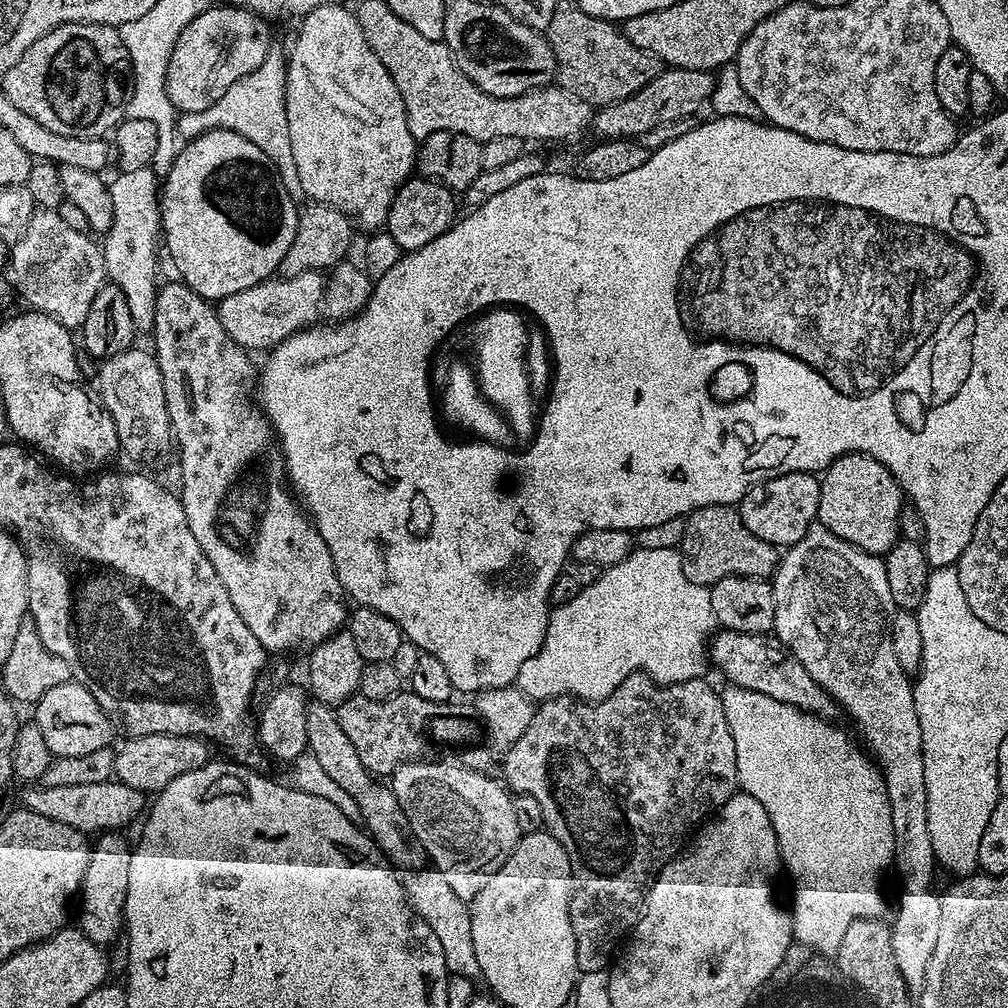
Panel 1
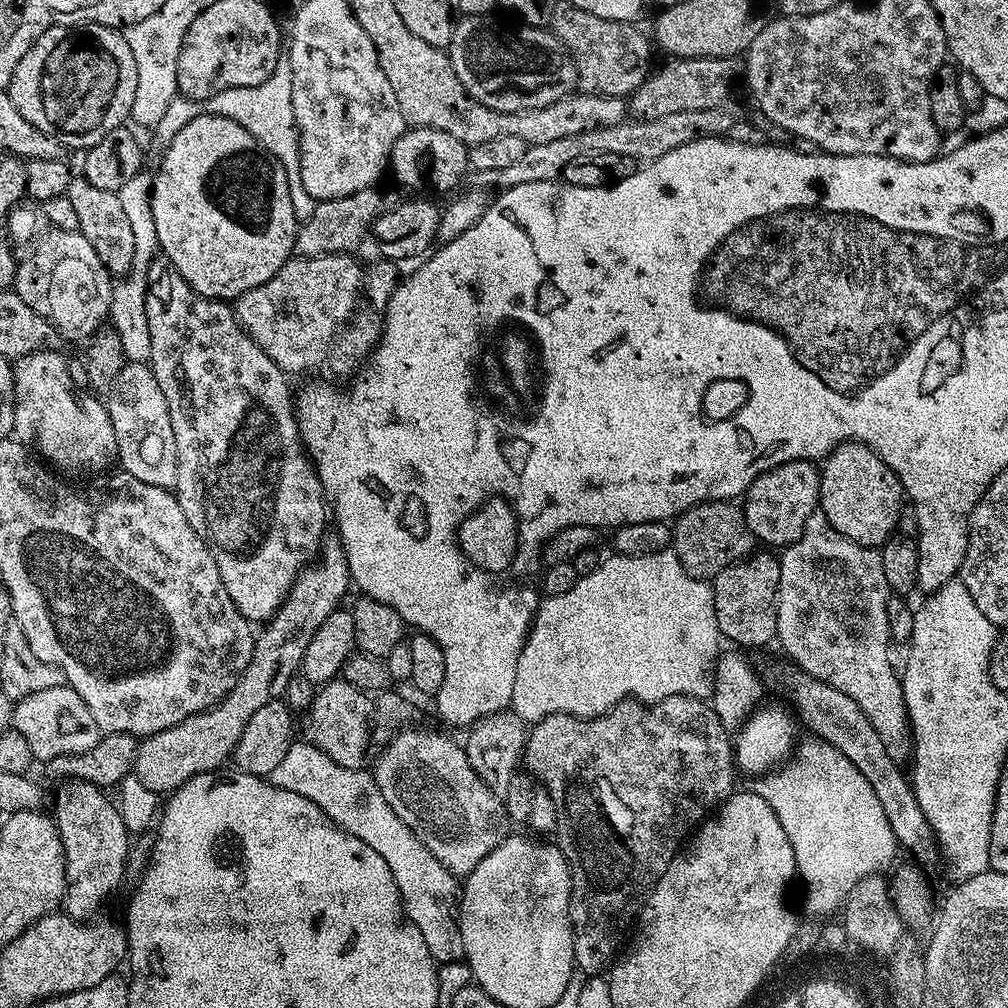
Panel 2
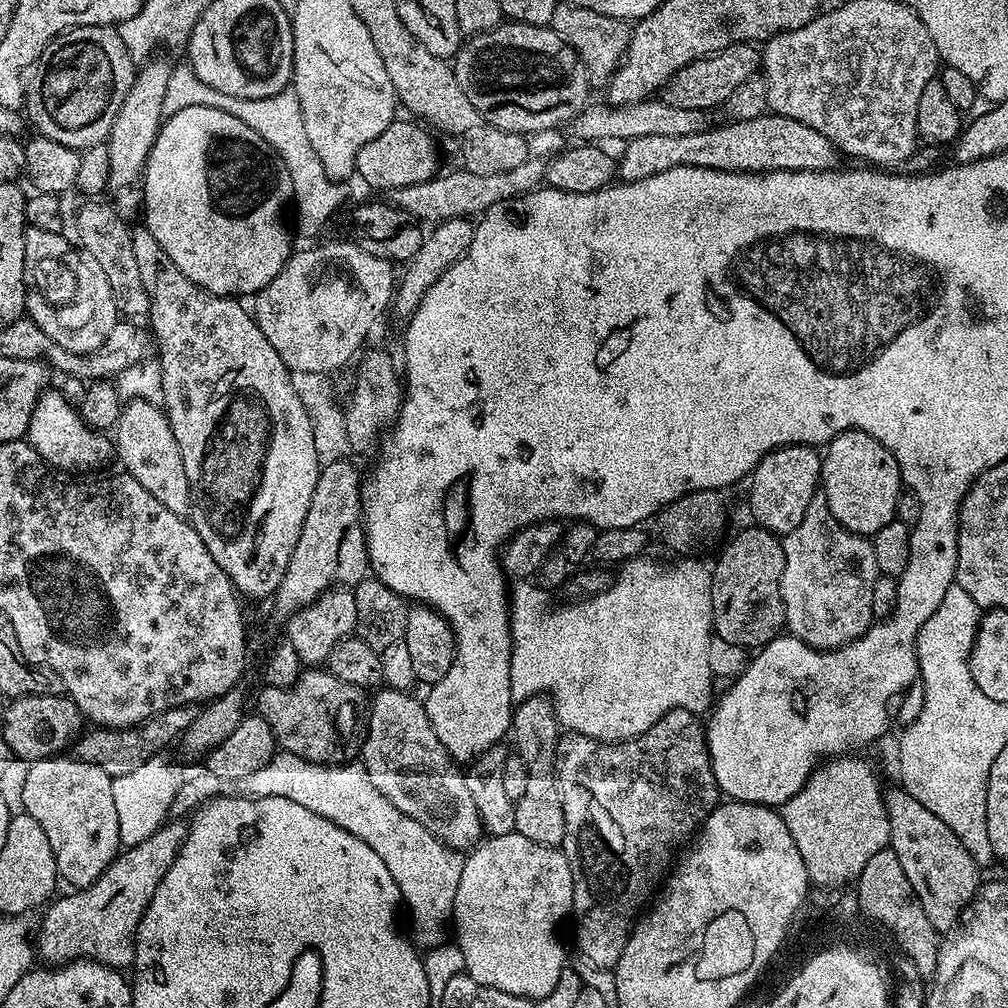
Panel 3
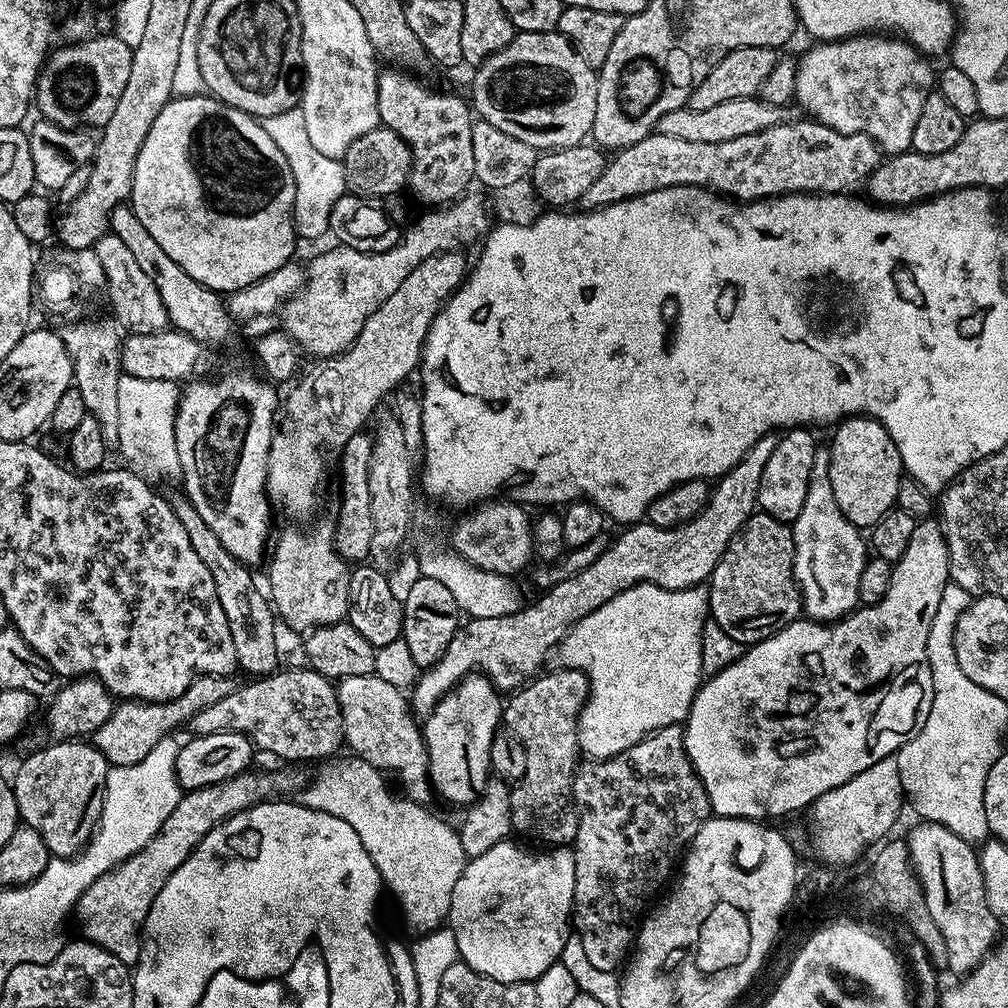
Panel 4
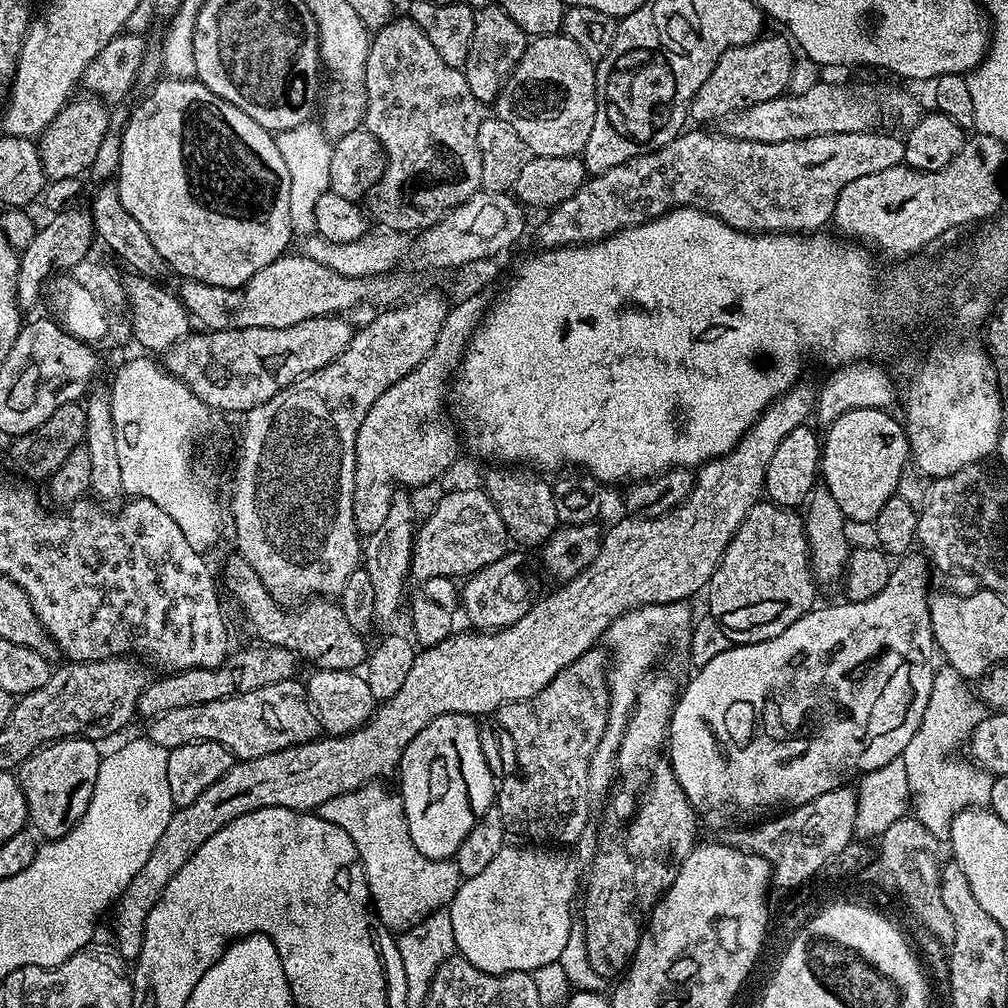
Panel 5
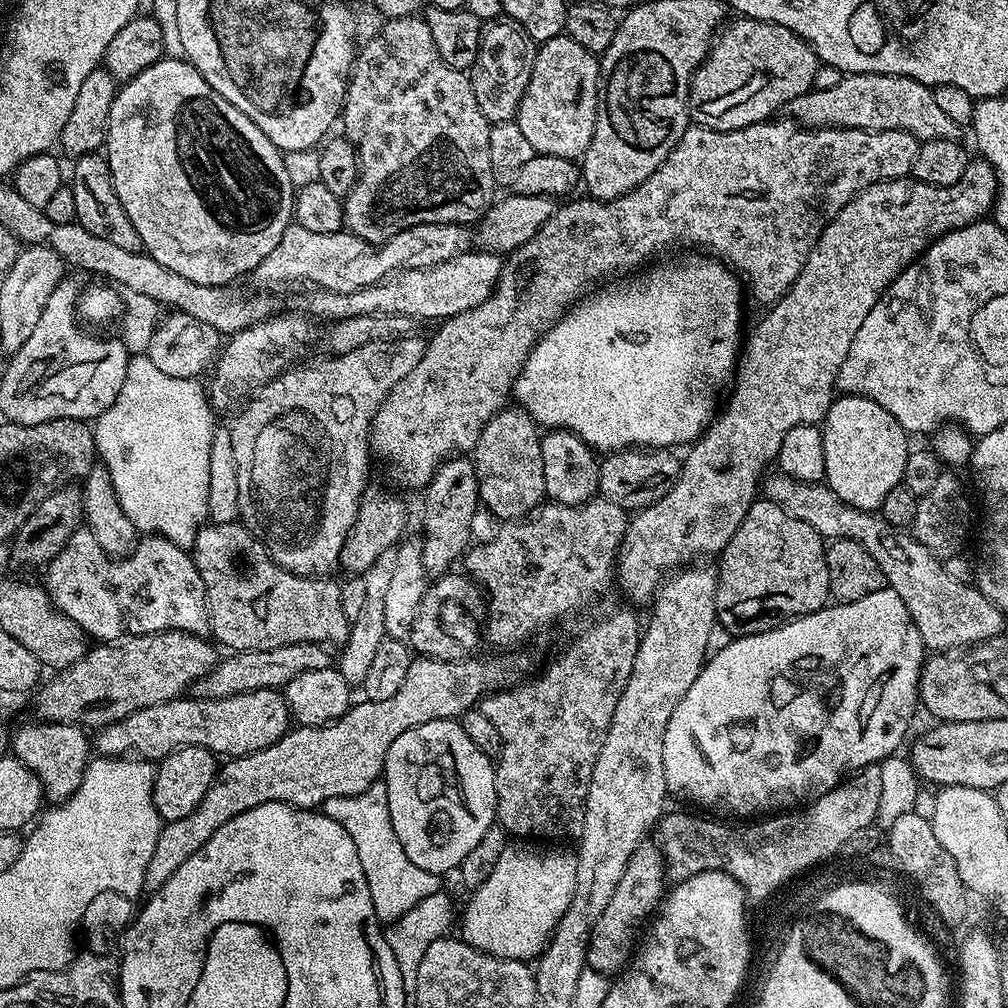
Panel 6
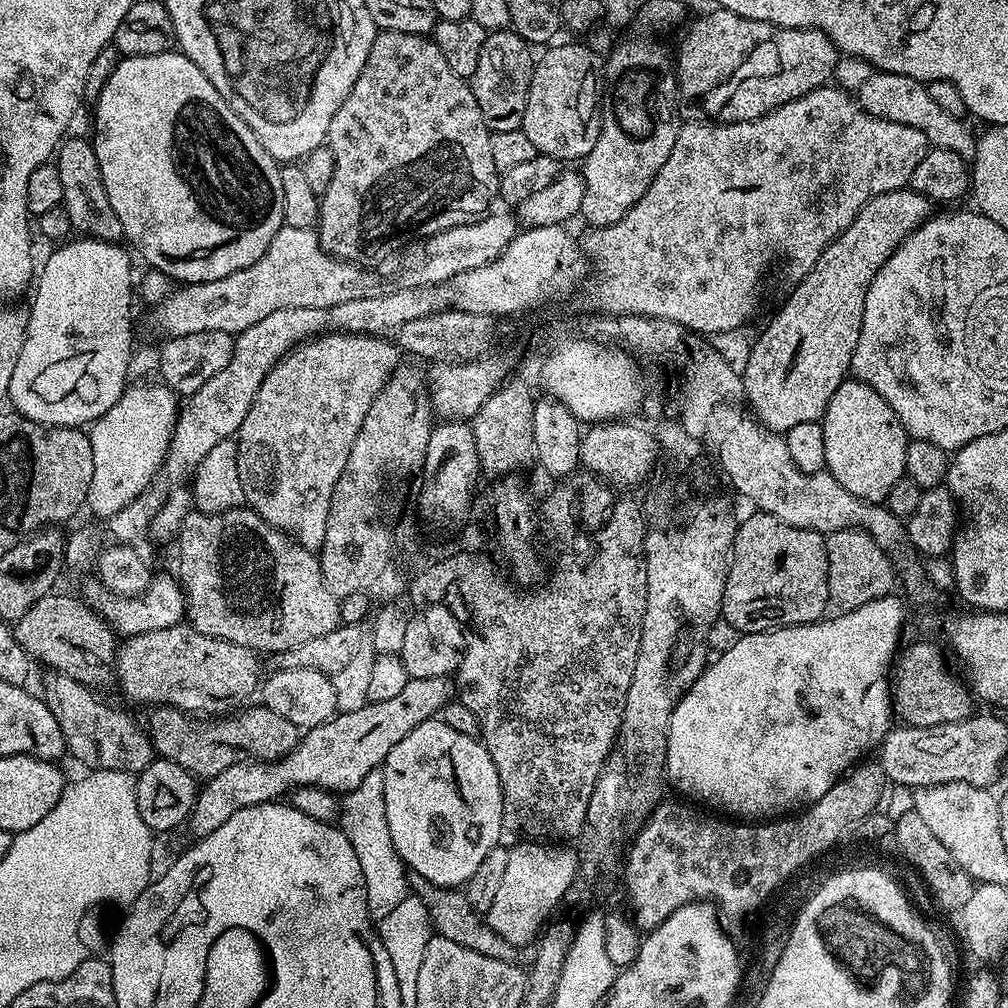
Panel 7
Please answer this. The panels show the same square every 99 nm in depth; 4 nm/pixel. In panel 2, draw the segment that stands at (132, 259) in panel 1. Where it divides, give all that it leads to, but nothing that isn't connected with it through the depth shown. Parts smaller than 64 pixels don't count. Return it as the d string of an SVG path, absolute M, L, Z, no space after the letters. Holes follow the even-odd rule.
M144 175L131 176L121 186L118 193L122 202L122 211L126 214L126 219L130 221L130 230L134 230L134 262L131 272L112 285L108 315L111 328L118 334L118 338L122 338L126 346L132 346L132 344L146 346L150 342L150 322L146 322L146 282L148 281L148 266L158 256L158 245L152 213L153 177Z

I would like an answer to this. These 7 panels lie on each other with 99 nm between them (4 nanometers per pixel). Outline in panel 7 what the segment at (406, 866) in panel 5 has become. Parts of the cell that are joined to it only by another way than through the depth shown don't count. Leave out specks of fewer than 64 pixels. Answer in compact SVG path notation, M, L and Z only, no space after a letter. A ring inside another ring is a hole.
M380 768L370 770L353 792L343 793L338 804L338 826L350 838L358 863L362 865L362 878L366 882L368 914L373 921L386 918L394 906L410 894L410 872L398 854L390 838L390 826L386 826L386 802L384 801L384 773Z

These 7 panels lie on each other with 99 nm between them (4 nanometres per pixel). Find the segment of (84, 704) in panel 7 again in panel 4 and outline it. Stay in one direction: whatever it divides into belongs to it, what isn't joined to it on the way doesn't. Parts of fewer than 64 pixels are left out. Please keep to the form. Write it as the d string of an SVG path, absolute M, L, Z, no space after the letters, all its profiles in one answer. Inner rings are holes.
M307 666L292 668L289 672L284 671L277 670L270 676L253 679L248 682L252 684L246 685L245 688L244 685L237 686L230 694L226 694L226 698L222 698L222 702L214 702L214 706L202 710L202 714L194 714L190 725L191 735L209 736L215 732L240 732L247 736L259 751L261 748L280 760L324 762L335 757L335 752L345 747L344 719L336 697L336 684Z

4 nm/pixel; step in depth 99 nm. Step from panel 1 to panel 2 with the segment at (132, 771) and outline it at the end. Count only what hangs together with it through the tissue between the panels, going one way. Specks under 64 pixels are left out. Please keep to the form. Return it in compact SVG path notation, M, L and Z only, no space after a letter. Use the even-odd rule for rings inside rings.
M335 534L325 535L320 542L316 559L297 574L296 581L292 583L292 588L284 597L280 608L272 615L272 619L261 627L264 628L261 632L259 629L252 646L252 657L240 681L214 707L187 716L178 726L170 726L153 736L143 737L137 743L134 774L142 782L142 786L157 794L171 794L190 778L207 772L215 773L220 770L216 768L222 767L224 763L227 765L232 759L233 750L238 746L238 738L242 738L242 730L246 730L246 726L250 723L250 718L254 718L254 713L262 710L266 702L283 697L286 686L290 686L290 682L301 671L306 646L310 644L310 638L314 638L314 630L318 630L318 626L326 622L331 612L341 607L340 599L347 594L348 588L350 589L350 577L342 542Z

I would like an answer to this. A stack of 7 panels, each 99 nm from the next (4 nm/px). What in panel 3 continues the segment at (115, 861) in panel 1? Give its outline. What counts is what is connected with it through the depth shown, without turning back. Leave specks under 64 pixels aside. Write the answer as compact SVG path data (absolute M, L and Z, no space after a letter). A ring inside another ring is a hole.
M57 754L55 756L47 756L45 760L34 760L27 765L28 773L24 776L24 785L20 788L20 804L23 811L30 818L34 818L34 822L38 822L38 826L42 826L42 830L46 833L46 839L50 841L50 850L54 850L54 862L56 870L61 881L64 880L73 889L85 888L95 882L98 877L106 870L106 866L110 866L110 862L114 862L122 851L122 841L118 834L118 806L114 802L114 786L112 785L113 777L106 774L106 770L99 769L88 762L82 762L71 754Z

